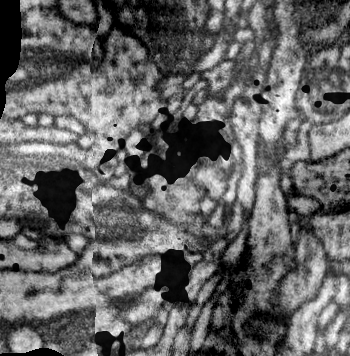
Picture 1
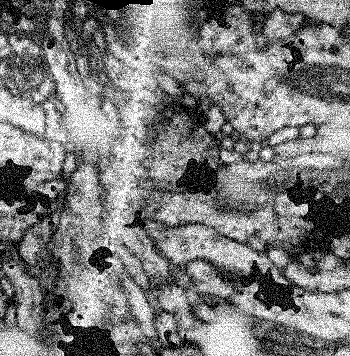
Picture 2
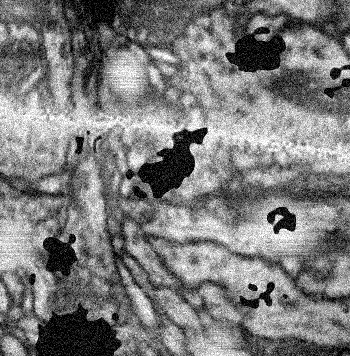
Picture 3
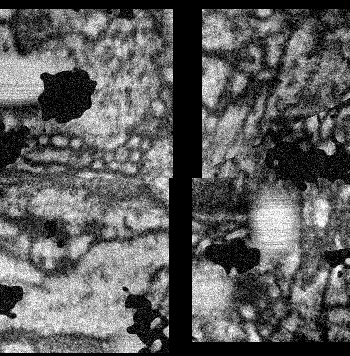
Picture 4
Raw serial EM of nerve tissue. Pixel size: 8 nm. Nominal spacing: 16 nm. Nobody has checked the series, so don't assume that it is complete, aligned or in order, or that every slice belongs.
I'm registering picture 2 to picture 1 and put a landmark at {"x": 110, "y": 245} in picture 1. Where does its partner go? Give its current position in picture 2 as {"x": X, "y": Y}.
{"x": 242, "y": 220}

